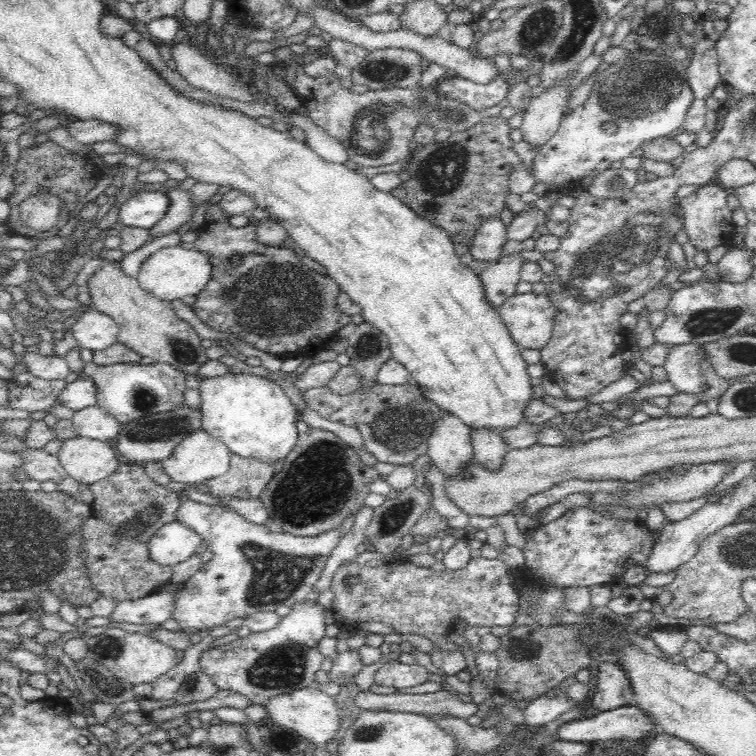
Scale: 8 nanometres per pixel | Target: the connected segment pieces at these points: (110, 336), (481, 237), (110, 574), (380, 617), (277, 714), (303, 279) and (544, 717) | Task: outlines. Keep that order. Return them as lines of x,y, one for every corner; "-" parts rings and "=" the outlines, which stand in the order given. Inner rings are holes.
96,310
86,311
76,319
72,329
77,346
93,352
116,343
118,331
118,323
111,316
=
490,216
478,226
470,256
474,261
487,260
492,263
503,258
502,246
505,244
506,221
499,216
=
120,460
116,471
101,482
90,486
94,499
92,514
83,523
80,534
80,557
88,569
93,588
100,596
110,598
118,604
122,601
136,601
164,592
164,588
172,585
174,570
172,567
162,567
148,555
149,540
164,524
177,521
181,500
176,492
169,492
165,486
154,483
146,473
144,464
125,462
=
477,554
469,560
465,569
448,571
445,569
441,574
436,574
430,567
415,566
410,561
388,563
383,566
371,568
369,565
344,566
338,570
331,580
331,589
334,591
334,601
331,610
338,619
348,618
354,622
382,622
390,624
398,634
418,634
428,638
438,646
439,651
431,654
432,662
442,668
448,675
465,675
466,661
462,656
462,649
448,640
448,635
453,633
455,620
462,618
468,628
475,629
480,626
509,626
521,620
518,613
519,594
511,581
511,568
502,561
502,558
487,559
-
361,579
360,585
354,590
349,581
=
313,686
299,688
290,694
276,694
263,705
266,709
267,718
270,718
275,725
283,729
294,730
302,738
314,742
314,744
326,744
330,740
340,741
340,713
335,697
315,689
=
220,205
209,208
206,215
211,221
196,229
197,239
191,245
195,250
206,254
212,263
212,276
206,288
197,296
193,311
196,316
214,330
226,332
238,337
262,352
274,355
313,355
327,347
339,330
350,324
352,317
345,315
337,307
337,298
341,293
336,281
327,274
318,274
301,262
301,254
288,248
263,246
256,240
256,227
246,225
234,228
222,213
-
240,253
246,257
241,267
234,269
228,263
231,254
=
566,695
555,698
538,697
523,710
524,725
536,727
549,724
575,704

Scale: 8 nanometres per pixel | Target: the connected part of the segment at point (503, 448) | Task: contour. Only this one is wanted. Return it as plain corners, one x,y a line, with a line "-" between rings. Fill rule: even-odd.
472,428
470,436
474,460
482,462
486,469
496,471
504,454
509,452
500,431
495,428

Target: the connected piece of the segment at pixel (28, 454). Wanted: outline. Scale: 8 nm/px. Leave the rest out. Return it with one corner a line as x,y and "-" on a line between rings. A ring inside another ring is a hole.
27,449
15,454
21,456
21,467
28,479
39,483
57,481
58,491
78,496
79,483
67,476
56,455
51,456
44,449

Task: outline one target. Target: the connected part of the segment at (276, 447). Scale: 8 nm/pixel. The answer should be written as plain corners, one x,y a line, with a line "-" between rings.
239,373
201,379
199,391
202,399
202,428
226,444
231,454
272,465
286,460
295,450
300,408
290,401
282,387
274,381

